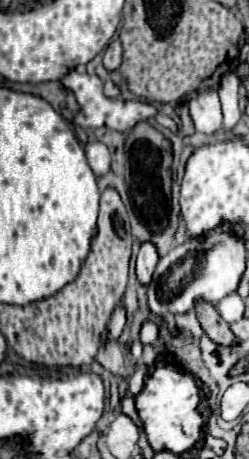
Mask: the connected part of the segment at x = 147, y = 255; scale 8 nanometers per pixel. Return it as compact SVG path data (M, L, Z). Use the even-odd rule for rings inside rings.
M143 242L141 250L137 254L137 278L141 284L147 284L151 280L151 274L155 270L157 260L159 260L159 254L155 250L155 244Z

